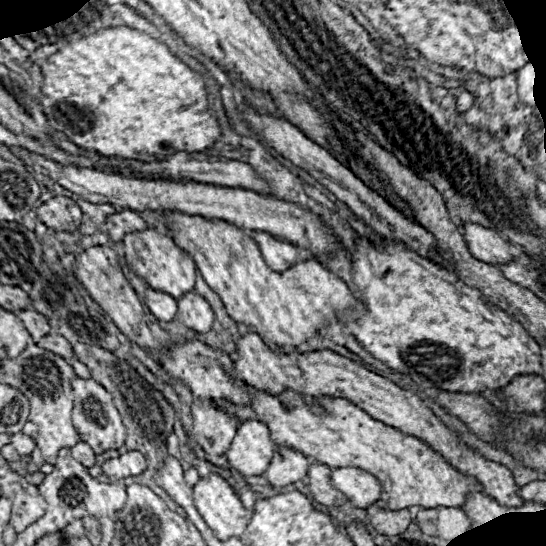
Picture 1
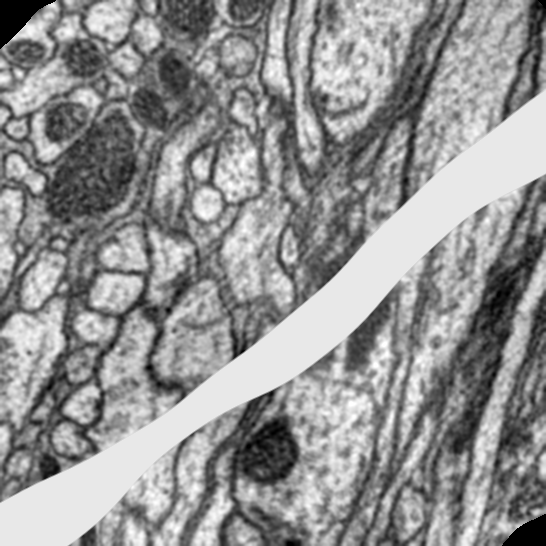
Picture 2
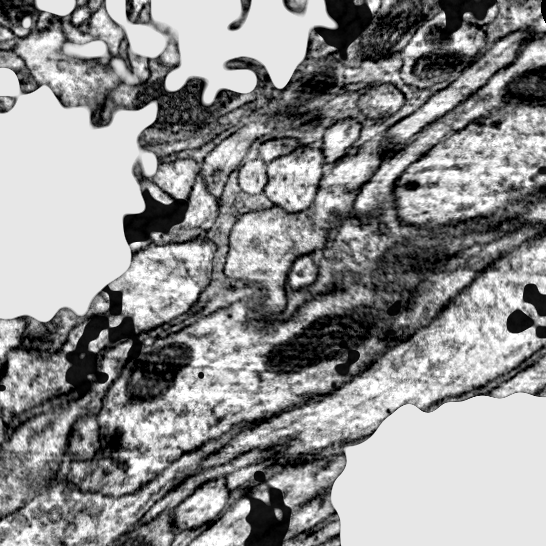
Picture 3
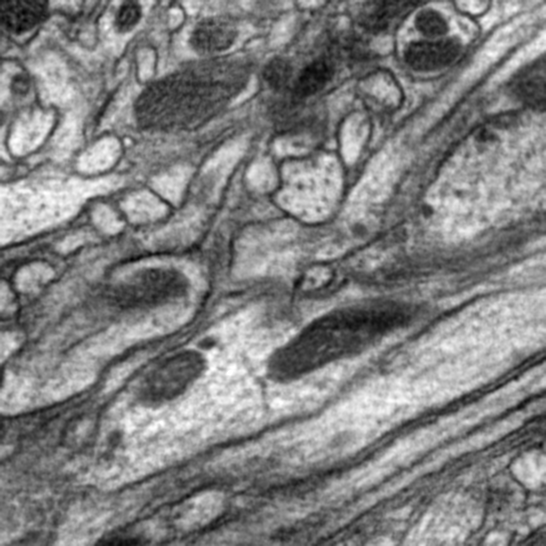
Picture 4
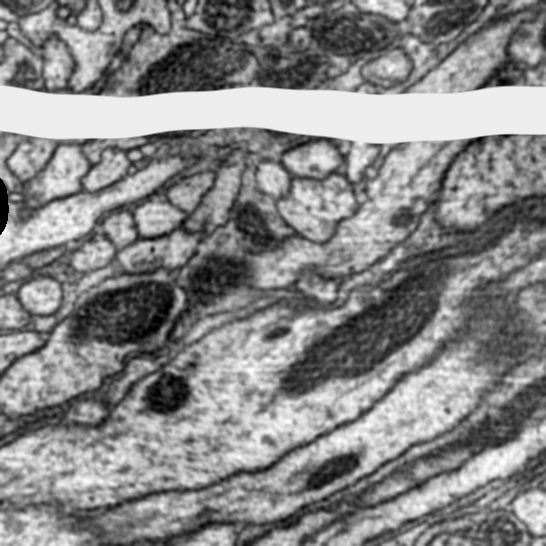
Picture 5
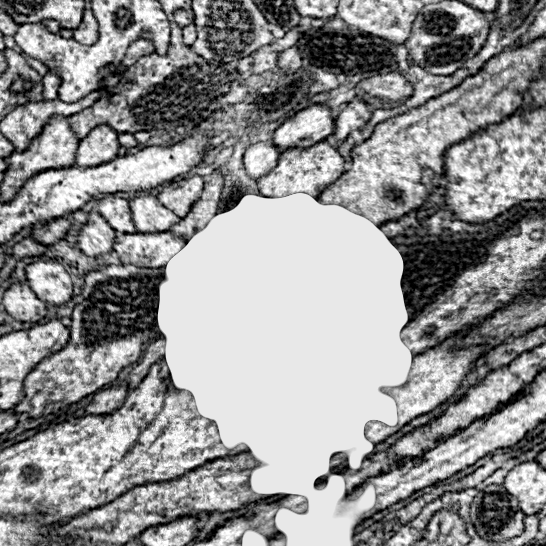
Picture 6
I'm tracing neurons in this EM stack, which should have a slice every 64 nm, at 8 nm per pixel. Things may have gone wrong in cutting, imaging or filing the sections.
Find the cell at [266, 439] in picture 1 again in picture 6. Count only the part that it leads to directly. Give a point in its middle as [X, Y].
[150, 215]

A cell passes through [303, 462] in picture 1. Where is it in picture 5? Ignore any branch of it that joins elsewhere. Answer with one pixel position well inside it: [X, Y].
[120, 229]

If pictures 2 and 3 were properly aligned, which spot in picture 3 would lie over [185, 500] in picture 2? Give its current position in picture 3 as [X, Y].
[62, 366]

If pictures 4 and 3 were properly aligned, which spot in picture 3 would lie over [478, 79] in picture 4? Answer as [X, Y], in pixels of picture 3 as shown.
[484, 81]

